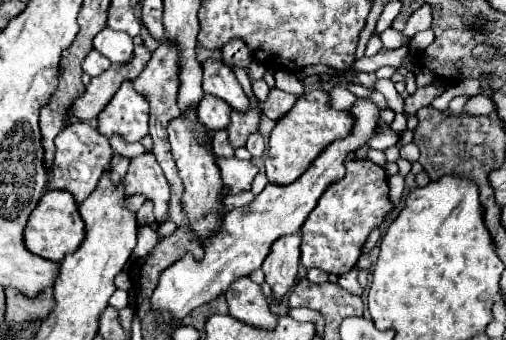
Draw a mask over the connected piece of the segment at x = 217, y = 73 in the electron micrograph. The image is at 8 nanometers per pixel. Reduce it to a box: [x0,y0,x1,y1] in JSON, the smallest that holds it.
[203,61,249,113]

